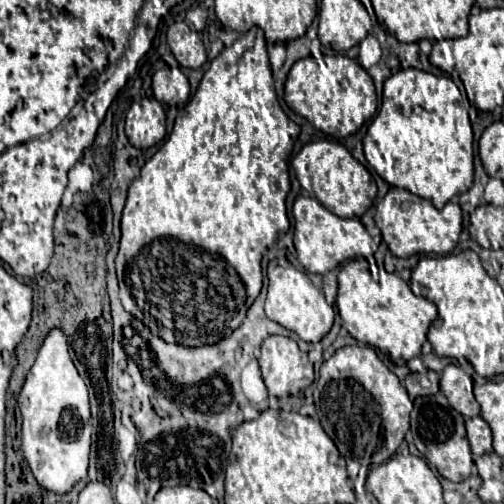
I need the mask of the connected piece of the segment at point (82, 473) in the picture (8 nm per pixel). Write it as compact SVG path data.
M53 329L39 349L19 395L23 413L23 453L37 483L57 495L69 493L87 477L91 445L91 411L87 385L77 373L61 329Z

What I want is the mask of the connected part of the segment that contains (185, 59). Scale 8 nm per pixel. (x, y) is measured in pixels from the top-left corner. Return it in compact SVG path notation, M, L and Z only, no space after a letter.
M173 23L167 31L167 43L181 67L197 69L207 61L205 45L199 33L189 29L187 23Z

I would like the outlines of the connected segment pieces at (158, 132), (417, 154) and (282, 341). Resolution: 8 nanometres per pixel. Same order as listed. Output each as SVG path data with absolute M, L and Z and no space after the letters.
M144 98L133 103L125 117L125 133L133 147L149 149L165 137L165 111L159 101Z
M403 69L391 75L383 85L381 109L363 139L367 163L391 187L407 189L413 195L429 199L437 209L443 209L443 205L453 195L461 195L473 185L473 133L468 114L470 106L463 105L459 87L445 75L437 77L421 69Z
M267 337L261 343L259 367L271 397L289 397L313 383L313 371L303 365L301 351L291 337Z

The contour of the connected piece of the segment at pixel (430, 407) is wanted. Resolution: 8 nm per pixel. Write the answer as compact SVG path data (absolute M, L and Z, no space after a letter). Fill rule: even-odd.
M441 391L437 395L415 399L415 407L411 411L411 435L419 453L439 471L439 475L449 481L465 481L471 475L473 459L465 435L465 419L449 405Z

